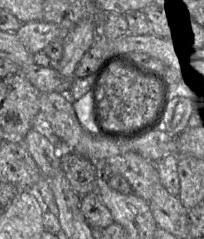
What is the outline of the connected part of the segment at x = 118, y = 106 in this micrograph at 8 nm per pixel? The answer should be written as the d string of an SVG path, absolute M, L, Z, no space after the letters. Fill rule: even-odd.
M114 62L101 75L96 98L98 114L105 128L129 130L144 125L154 117L161 101L161 85L153 76L127 69Z

